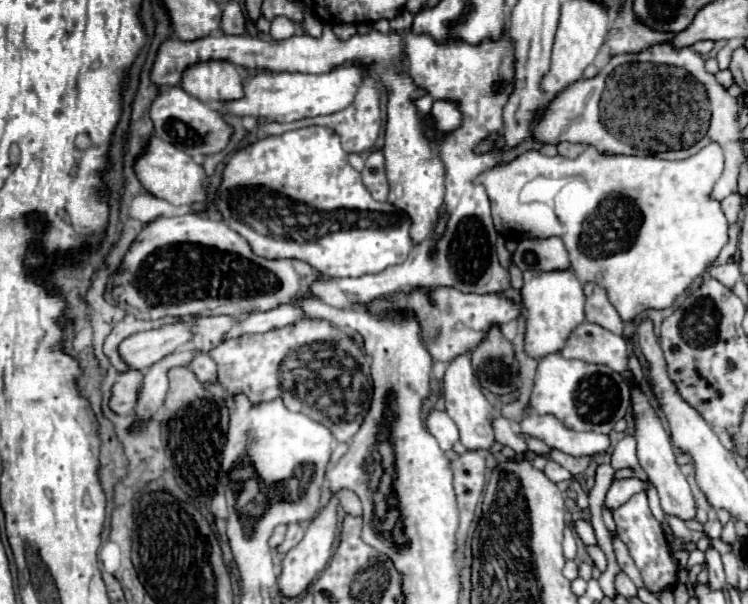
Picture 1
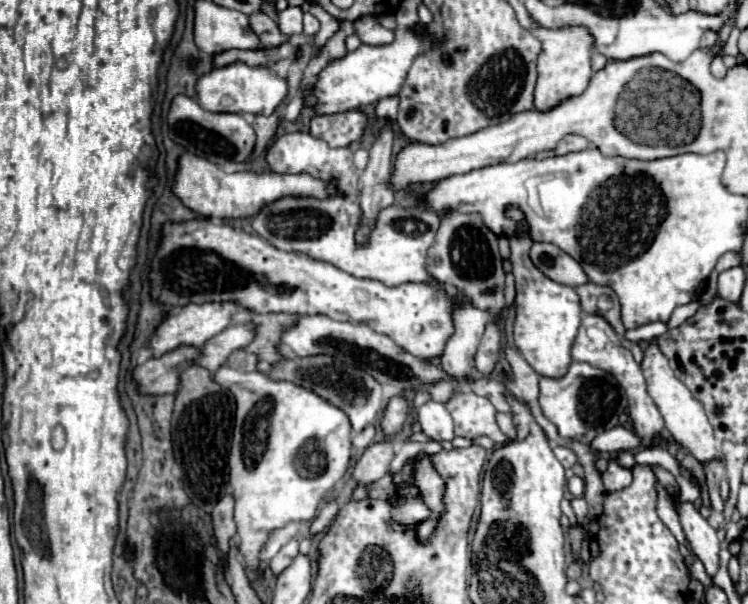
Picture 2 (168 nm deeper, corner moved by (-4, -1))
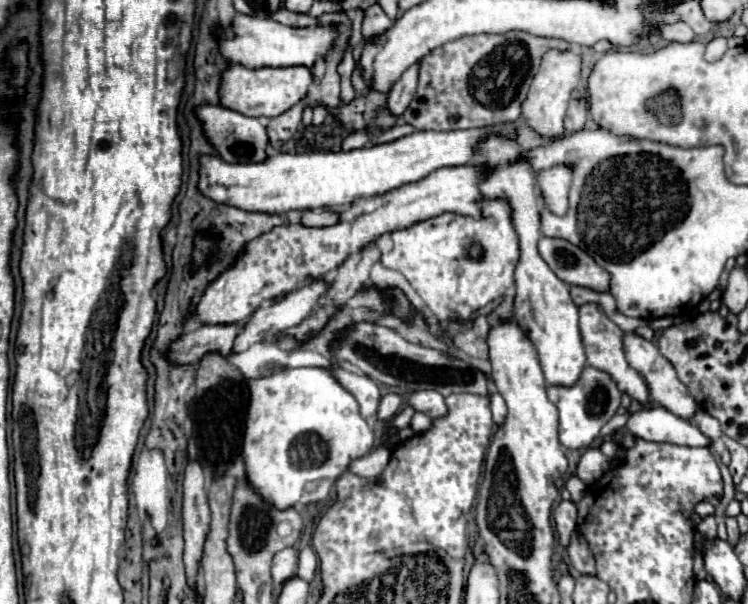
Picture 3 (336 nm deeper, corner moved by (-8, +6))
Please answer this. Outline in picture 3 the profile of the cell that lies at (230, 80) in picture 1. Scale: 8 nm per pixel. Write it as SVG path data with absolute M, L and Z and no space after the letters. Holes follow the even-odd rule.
M234 64L228 70L224 70L224 74L222 74L220 104L230 110L236 110L244 116L274 118L274 116L280 116L282 112L286 112L288 108L292 108L294 104L298 104L306 96L312 82L314 82L314 74L306 66L250 70L240 64Z

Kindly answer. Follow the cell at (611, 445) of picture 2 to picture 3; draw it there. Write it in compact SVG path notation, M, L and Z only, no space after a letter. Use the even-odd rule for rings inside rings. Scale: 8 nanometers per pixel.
M642 408L634 412L626 424L626 430L638 438L650 442L670 442L682 446L710 446L712 440L690 420L674 416L670 410Z

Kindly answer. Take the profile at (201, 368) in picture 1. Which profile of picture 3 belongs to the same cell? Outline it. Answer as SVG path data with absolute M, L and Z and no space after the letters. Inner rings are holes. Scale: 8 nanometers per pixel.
M284 368L270 376L250 380L250 408L244 434L246 478L272 506L284 510L298 504L326 500L334 482L348 464L372 450L374 432L358 412L356 398L334 378L328 368Z

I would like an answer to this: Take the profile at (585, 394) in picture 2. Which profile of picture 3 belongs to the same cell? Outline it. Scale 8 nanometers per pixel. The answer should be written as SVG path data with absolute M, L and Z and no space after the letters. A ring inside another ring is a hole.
M586 366L580 380L570 388L548 386L548 398L560 412L558 430L562 446L566 446L568 450L582 450L592 446L592 442L600 436L600 428L616 414L620 406L620 396L622 392L618 390L616 382L606 372L600 372L592 366Z

